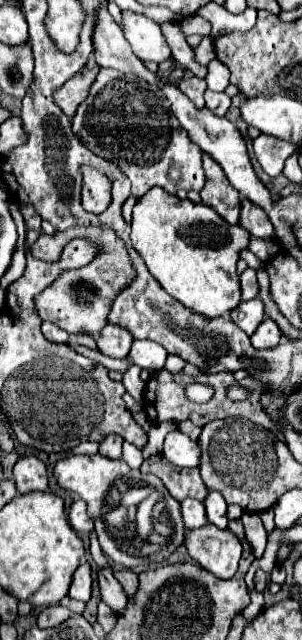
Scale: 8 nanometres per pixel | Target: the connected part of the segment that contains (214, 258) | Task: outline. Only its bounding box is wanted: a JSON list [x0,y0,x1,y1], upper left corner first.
[131,187,251,319]

